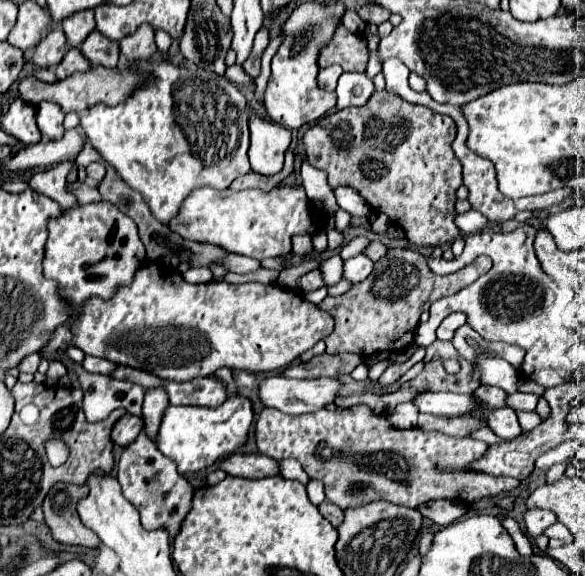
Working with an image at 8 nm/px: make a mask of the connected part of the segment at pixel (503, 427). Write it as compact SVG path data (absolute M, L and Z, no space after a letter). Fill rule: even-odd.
M499 408L487 416L489 428L501 436L503 440L513 440L521 434L521 426L517 420L517 414L511 412L511 408Z

